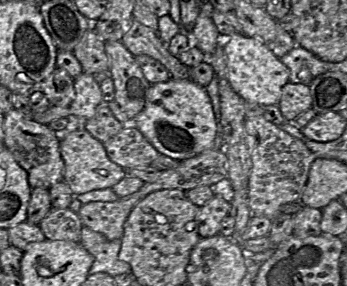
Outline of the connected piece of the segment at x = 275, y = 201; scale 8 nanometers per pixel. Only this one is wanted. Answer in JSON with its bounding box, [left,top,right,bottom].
[244,116,316,219]

